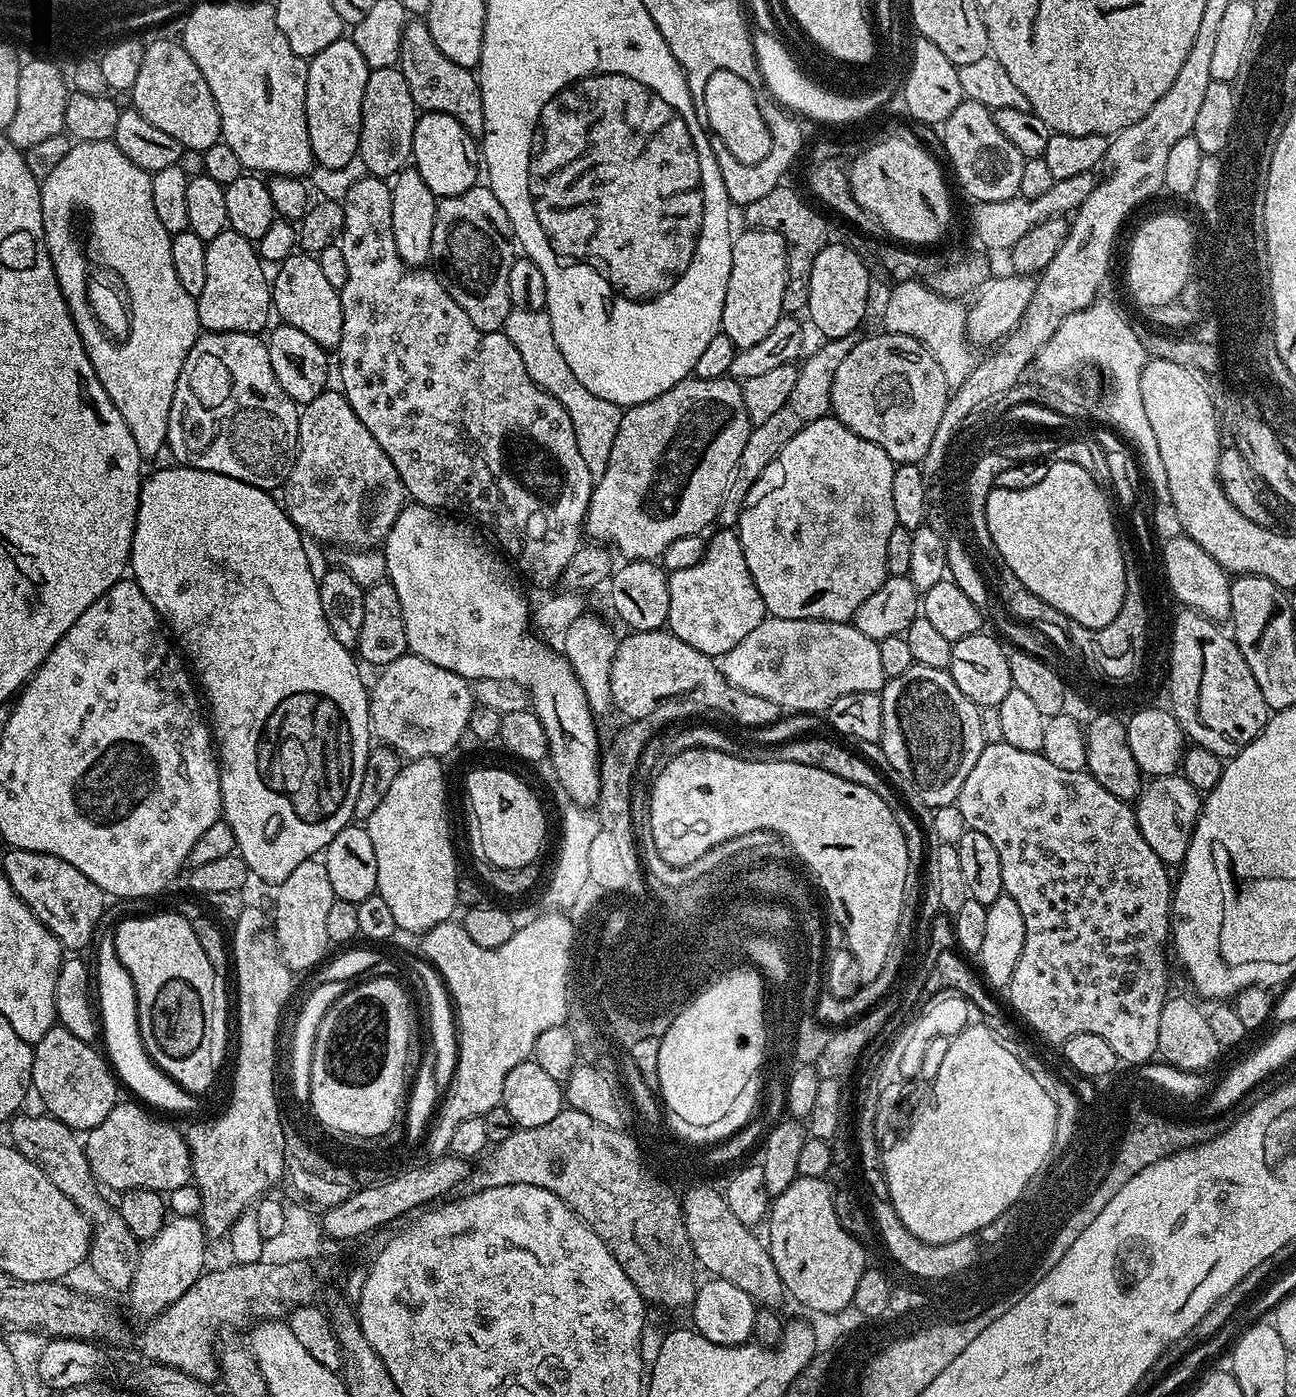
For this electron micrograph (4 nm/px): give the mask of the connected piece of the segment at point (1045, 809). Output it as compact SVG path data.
M1006 743L984 745L982 754L978 754L978 762L974 762L974 770L970 770L970 774L966 774L966 782L962 782L962 790L955 805L958 810L962 810L965 829L986 834L986 838L990 838L990 843L994 845L994 850L998 850L1004 895L1014 898L1018 910L1022 910L1022 922L1026 922L1026 942L1022 946L1022 958L1018 958L1018 966L1014 966L1014 974L1006 989L1013 1010L1042 1039L1049 1040L1056 1046L1063 1045L1064 1040L1074 1034L1098 1034L1098 1038L1106 1038L1121 1065L1141 1066L1149 1063L1158 1053L1158 1025L1162 1018L1164 1001L1170 996L1168 960L1164 957L1164 947L1169 947L1170 944L1170 913L1174 888L1170 883L1170 876L1168 880L1169 869L1160 861L1158 854L1150 850L1146 838L1142 838L1142 830L1138 830L1133 805L1110 794L1110 790L1099 784L1087 770L1061 770L1054 766L1054 762L1046 759L1041 751L1018 750L1018 746Z

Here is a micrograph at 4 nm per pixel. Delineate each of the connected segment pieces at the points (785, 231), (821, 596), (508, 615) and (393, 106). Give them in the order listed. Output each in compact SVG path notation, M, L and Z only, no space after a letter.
M781 186L762 194L758 202L750 202L743 209L745 225L765 228L782 234L784 245L788 248L788 281L786 294L782 294L785 313L800 314L807 309L810 298L810 270L814 270L814 258L830 243L828 224L792 188Z
M829 414L810 422L776 456L776 460L754 482L754 486L746 494L744 507L740 510L738 535L742 542L742 554L746 554L746 566L750 566L750 574L754 578L754 586L758 586L758 594L762 594L764 611L767 615L778 618L794 618L795 620L843 620L851 621L856 615L858 606L883 586L888 579L886 566L886 541L890 539L890 530L898 527L894 514L894 470L896 465L882 450L882 446L874 446L874 442L866 442L854 430L850 430L835 416Z
M408 502L384 539L382 553L386 580L394 586L394 590L398 590L398 602L402 602L402 622L406 626L408 652L443 670L453 671L469 682L508 679L520 684L530 697L531 711L536 713L542 730L546 730L548 756L556 771L557 782L569 796L567 799L573 804L595 805L600 799L602 740L600 744L600 736L596 733L598 720L588 705L586 694L567 658L557 649L555 652L547 648L543 644L545 641L534 634L530 627L530 606L528 608L523 590L516 585L517 577L513 569L484 545L483 538L479 536L481 533L475 527L467 528L459 522L464 523L451 515Z
M399 67L369 71L366 90L362 94L362 130L358 153L367 175L392 178L403 168L409 167L417 115L414 98L410 98L410 86L406 86L406 78Z

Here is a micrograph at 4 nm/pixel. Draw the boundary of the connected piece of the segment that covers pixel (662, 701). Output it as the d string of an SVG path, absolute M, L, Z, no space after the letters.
M629 631L627 635L625 640L623 638L617 643L610 674L612 700L615 709L619 709L624 718L646 718L646 714L654 714L654 710L665 707L669 702L676 702L672 700L687 692L690 703L700 708L717 708L726 719L744 728L764 728L782 716L782 709L774 702L758 698L758 694L746 694L746 690L732 686L713 657L694 650L694 646L686 646L686 642L671 632Z

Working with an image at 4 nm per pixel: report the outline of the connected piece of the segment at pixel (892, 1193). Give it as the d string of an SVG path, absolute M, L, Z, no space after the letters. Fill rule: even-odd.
M975 1022L969 1023L960 1033L951 1037L946 1045L948 1045L948 1049L945 1050L944 1057L941 1058L940 1065L937 1066L936 1073L932 1076L932 1085L928 1088L928 1097L909 1116L900 1112L898 1105L886 1105L885 1103L882 1108L882 1115L878 1120L879 1165L883 1169L886 1186L889 1190L888 1203L894 1206L902 1226L906 1226L906 1230L910 1230L910 1234L914 1234L914 1238L918 1238L927 1244L952 1242L964 1235L977 1233L980 1228L994 1222L1003 1211L1019 1199L1031 1179L1038 1175L1048 1163L1055 1138L1055 1102L1034 1074L1030 1074L1025 1061L1021 1058L1019 1060L986 1025L975 1024Z

